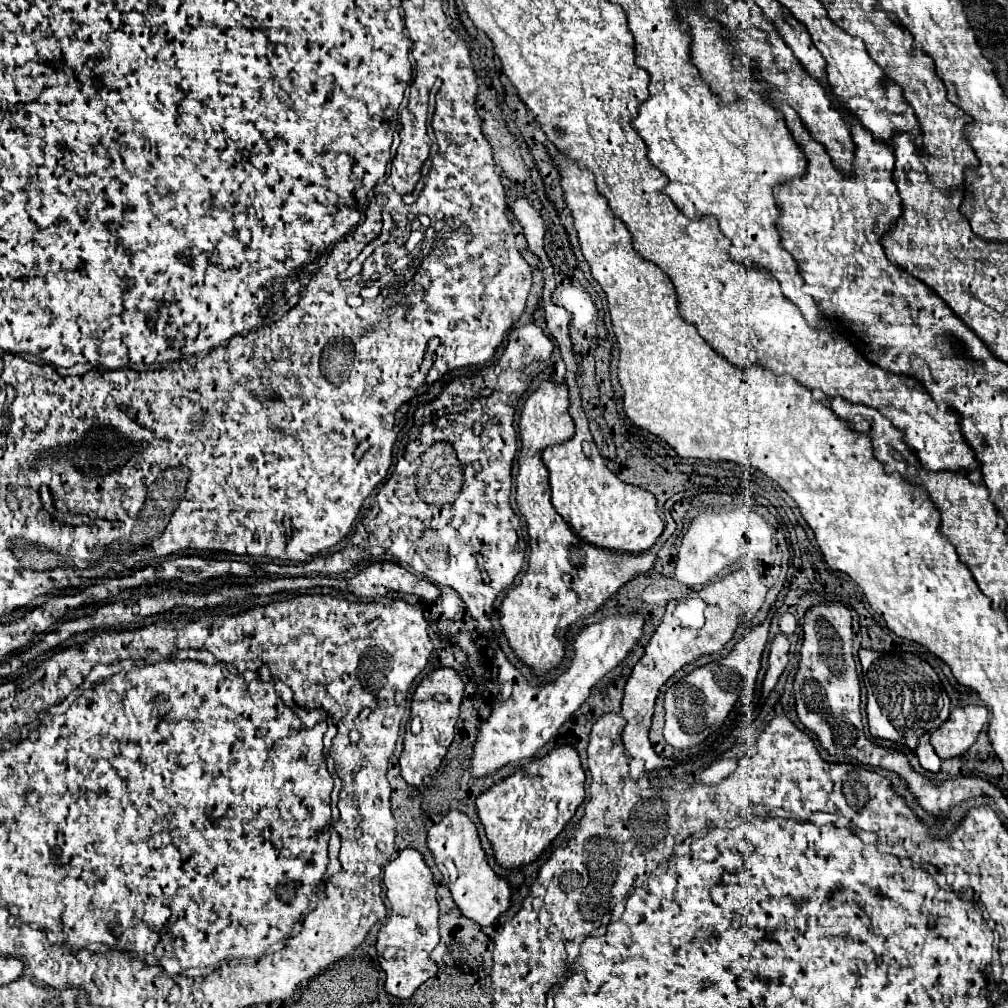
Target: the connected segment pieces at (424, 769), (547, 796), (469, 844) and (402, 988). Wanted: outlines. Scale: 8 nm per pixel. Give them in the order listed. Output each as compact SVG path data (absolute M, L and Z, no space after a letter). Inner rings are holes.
M438 668L430 676L426 676L414 692L412 700L412 716L422 720L422 732L413 734L409 727L406 729L403 750L400 754L400 768L402 778L410 786L420 786L424 776L432 776L454 740L454 726L458 722L458 708L464 696L464 682L452 668Z
M558 746L548 756L526 764L510 778L480 794L476 798L476 808L496 862L506 870L512 870L540 858L572 820L584 798L584 770L578 752L572 746Z
M452 810L444 816L444 820L440 824L434 824L428 832L428 850L432 852L436 866L444 876L444 884L450 888L452 900L456 902L462 916L470 918L478 926L492 926L494 920L508 910L508 906L510 906L510 886L504 878L496 876L492 872L492 868L488 866L486 854L480 846L478 830L466 814L462 814L458 810ZM448 858L454 862L454 866L458 870L456 880L450 880L450 874L444 866Z
M414 848L402 850L398 858L384 868L384 884L386 896L392 904L392 914L378 932L378 962L386 972L386 992L404 1000L410 998L420 984L438 972L438 966L430 960L430 952L440 942L436 886L430 868L422 860L422 854L418 854Z

